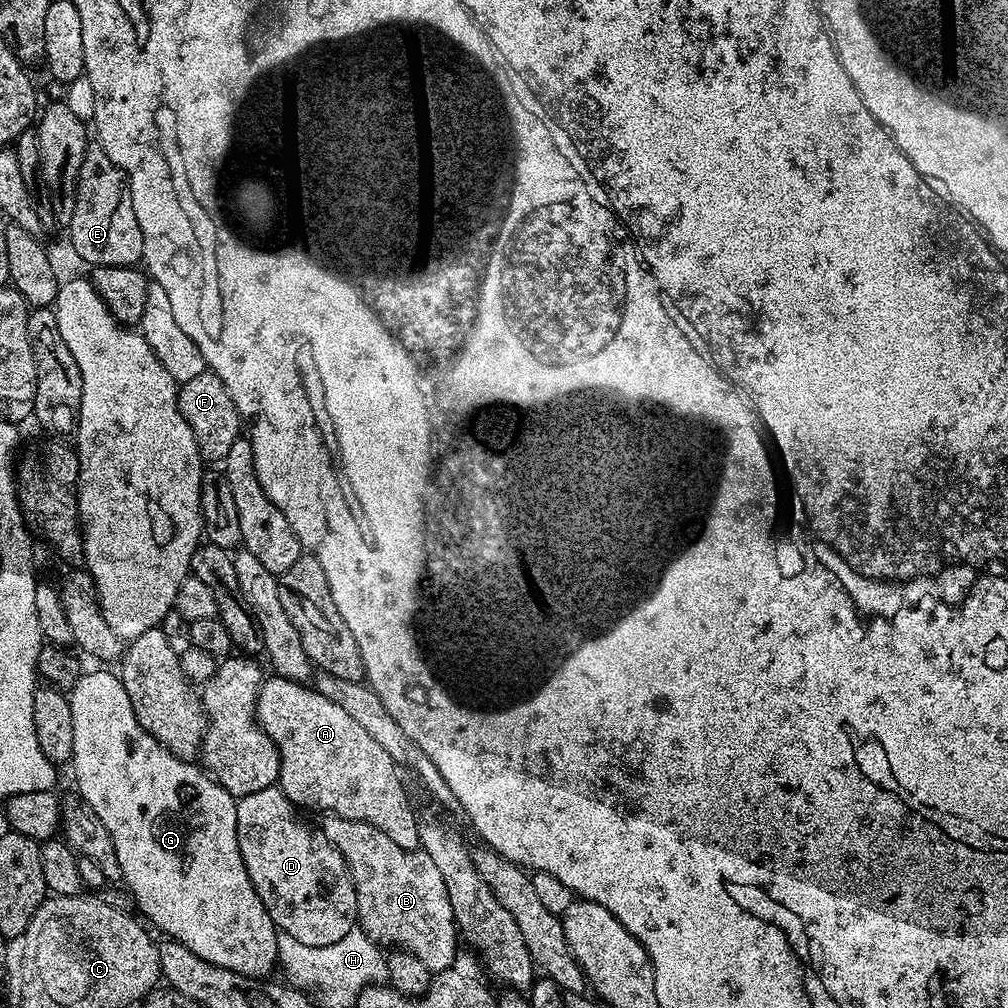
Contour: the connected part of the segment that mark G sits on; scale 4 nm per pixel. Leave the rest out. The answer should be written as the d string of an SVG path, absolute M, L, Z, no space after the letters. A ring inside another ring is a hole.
M85 671L70 689L68 701L74 722L70 769L76 775L75 791L110 832L123 887L131 903L140 907L139 915L157 933L164 932L160 934L177 940L186 950L214 966L243 976L271 977L268 975L278 964L278 929L266 906L262 906L262 898L258 898L238 850L237 797L231 796L199 763L179 760L169 748L142 730L134 706L130 706L130 694L126 694L126 686L122 686L115 671Z

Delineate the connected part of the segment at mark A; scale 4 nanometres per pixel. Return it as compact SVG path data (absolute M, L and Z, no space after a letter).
M272 674L260 686L255 716L257 724L272 739L280 755L278 786L297 809L309 808L312 812L320 812L319 814L366 822L382 830L382 834L386 834L390 842L402 846L402 850L415 852L420 848L420 820L408 801L408 792L404 789L403 782L400 781L401 769L394 758L390 758L378 742L374 742L373 735L360 723L354 722L340 706L330 702L329 698L324 698L307 683Z

